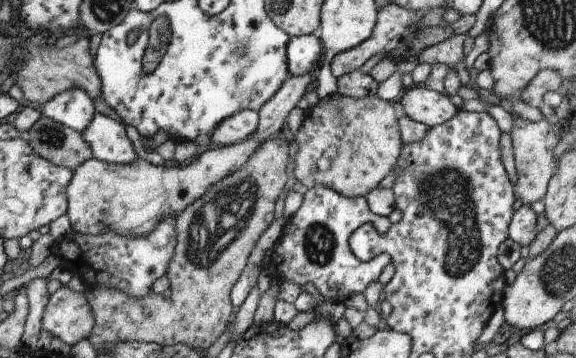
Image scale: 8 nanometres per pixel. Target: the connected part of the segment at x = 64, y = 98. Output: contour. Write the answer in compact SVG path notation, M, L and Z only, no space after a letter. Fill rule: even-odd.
M72 89L56 95L43 105L41 115L80 134L89 127L95 113L93 101L80 89Z

